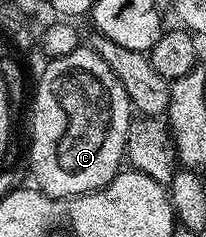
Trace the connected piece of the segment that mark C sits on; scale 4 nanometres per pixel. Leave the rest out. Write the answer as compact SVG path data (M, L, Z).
M88 47L75 49L70 55L53 57L47 64L48 66L40 73L40 82L36 85L36 94L33 97L31 94L30 97L30 105L32 101L32 142L28 145L28 161L32 164L32 173L30 169L31 180L32 177L36 180L33 181L35 188L39 189L41 193L45 193L47 197L77 197L83 193L93 193L95 189L105 189L117 173L121 172L126 161L128 130L132 128L134 120L132 100L126 95L126 87L122 87L118 75L114 75L114 71L110 71L110 67L106 67L106 63L100 56Z

